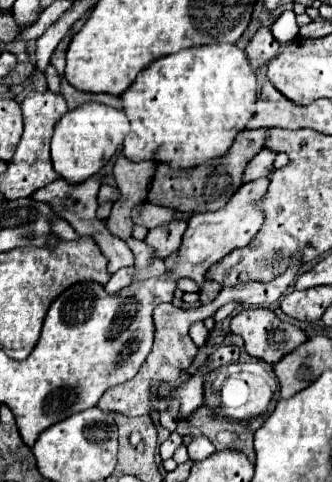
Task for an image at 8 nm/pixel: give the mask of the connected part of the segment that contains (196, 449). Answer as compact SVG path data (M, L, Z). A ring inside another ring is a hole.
M197 436L197 438L193 438L193 440L189 442L187 450L189 450L189 458L191 458L193 462L197 462L197 460L203 460L203 458L209 458L209 456L215 452L215 446L209 442L209 438Z

